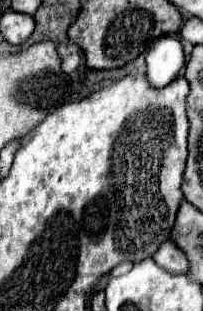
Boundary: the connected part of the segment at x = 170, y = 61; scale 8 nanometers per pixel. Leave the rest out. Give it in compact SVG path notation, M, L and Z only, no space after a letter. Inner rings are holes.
M176 34L162 36L154 42L154 46L146 54L146 64L148 64L148 80L154 88L164 88L170 84L180 70L184 68L184 50Z

